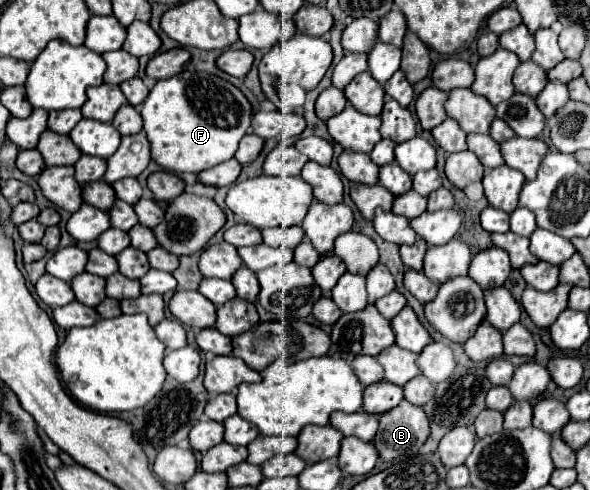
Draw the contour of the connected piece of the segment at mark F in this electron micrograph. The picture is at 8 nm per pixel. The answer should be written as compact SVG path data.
M185 70L177 76L157 80L153 90L145 98L145 102L139 106L139 112L145 122L143 130L147 132L147 138L151 142L151 158L161 168L175 174L183 174L183 172L199 174L201 170L231 160L239 148L241 138L247 134L253 116L251 104L239 88L235 88L231 82L219 76L213 76L209 72L197 72L197 70Z

